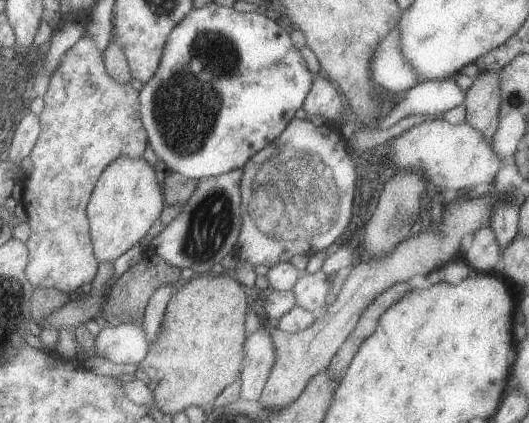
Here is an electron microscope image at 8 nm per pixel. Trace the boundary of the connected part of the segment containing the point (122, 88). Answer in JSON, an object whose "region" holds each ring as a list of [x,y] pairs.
{"region":[[[87,31],[85,36],[66,54],[64,63],[54,74],[44,96],[46,106],[41,114],[43,132],[29,159],[30,176],[26,179],[23,199],[32,233],[26,241],[31,249],[27,269],[35,286],[61,289],[78,294],[82,285],[92,283],[100,273],[100,260],[95,252],[89,205],[106,169],[117,157],[142,158],[148,147],[146,126],[140,121],[138,93],[131,83],[122,84],[107,72],[103,53],[96,39]]]}

